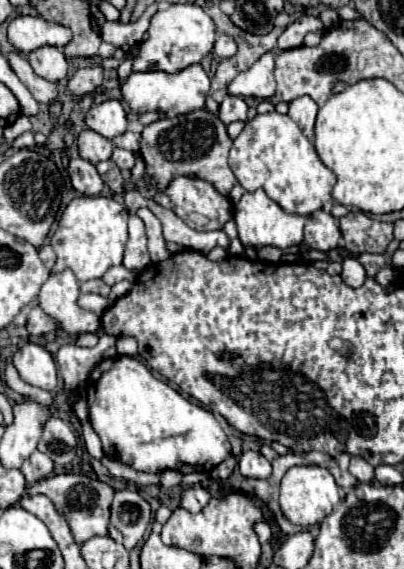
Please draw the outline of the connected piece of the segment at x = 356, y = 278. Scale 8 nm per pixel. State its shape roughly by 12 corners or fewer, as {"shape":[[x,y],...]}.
{"shape":[[354,257],[342,263],[342,279],[350,287],[366,281],[366,271]]}

